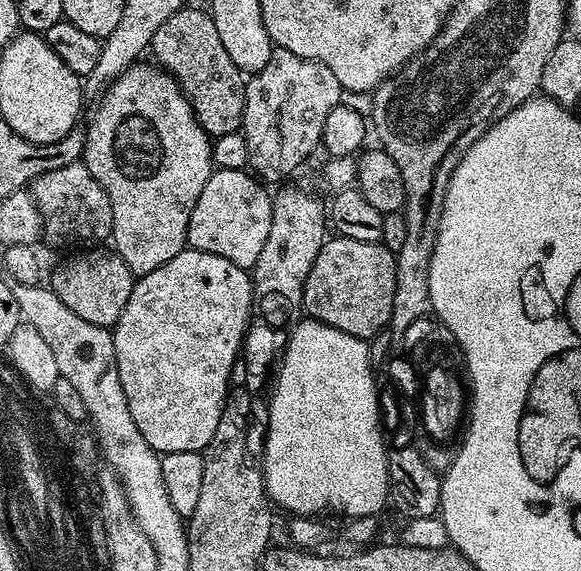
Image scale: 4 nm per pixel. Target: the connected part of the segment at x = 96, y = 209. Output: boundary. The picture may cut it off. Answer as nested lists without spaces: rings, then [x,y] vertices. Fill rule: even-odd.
[[[82,162],[61,166],[61,170],[49,170],[49,174],[41,174],[41,178],[31,181],[29,191],[31,197],[35,199],[35,205],[43,219],[43,236],[51,239],[53,243],[85,244],[81,246],[87,246],[91,244],[90,240],[106,241],[110,237],[113,230],[111,203],[105,190],[97,182],[97,178],[93,178],[93,174],[89,174],[89,170]]]

